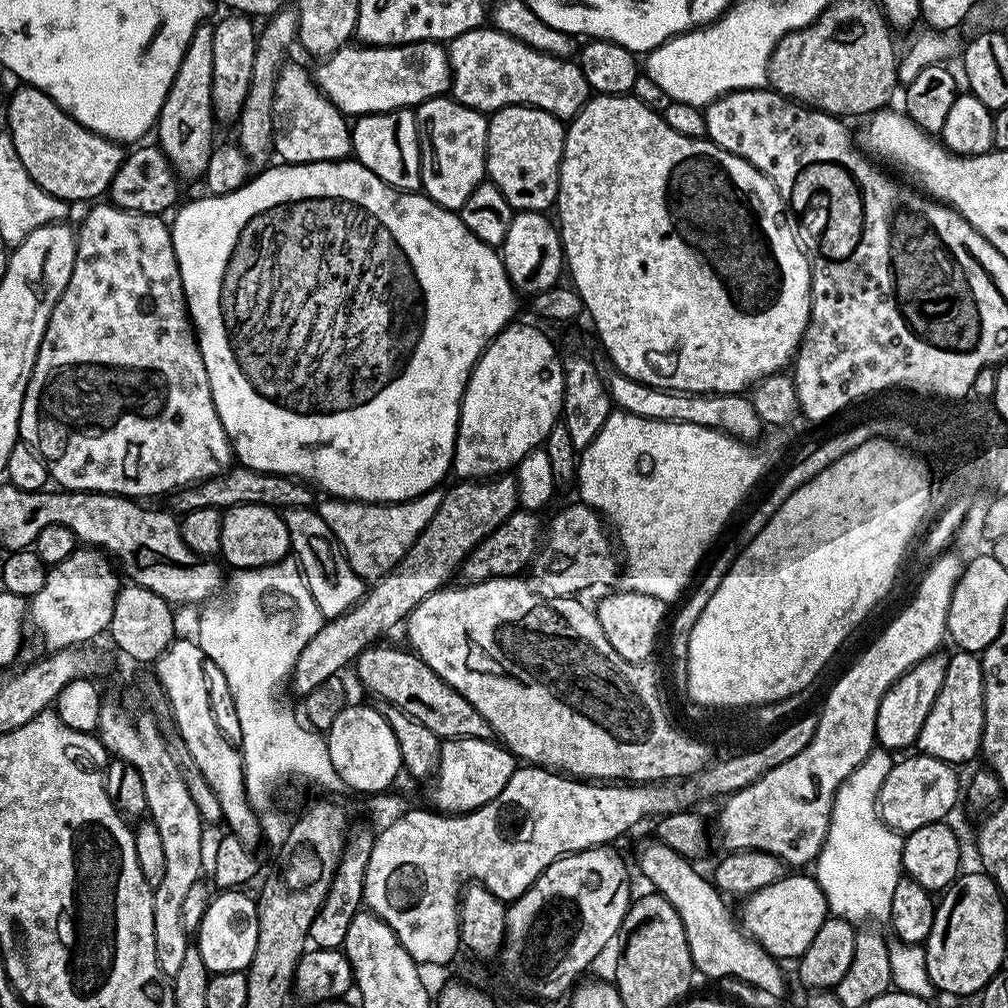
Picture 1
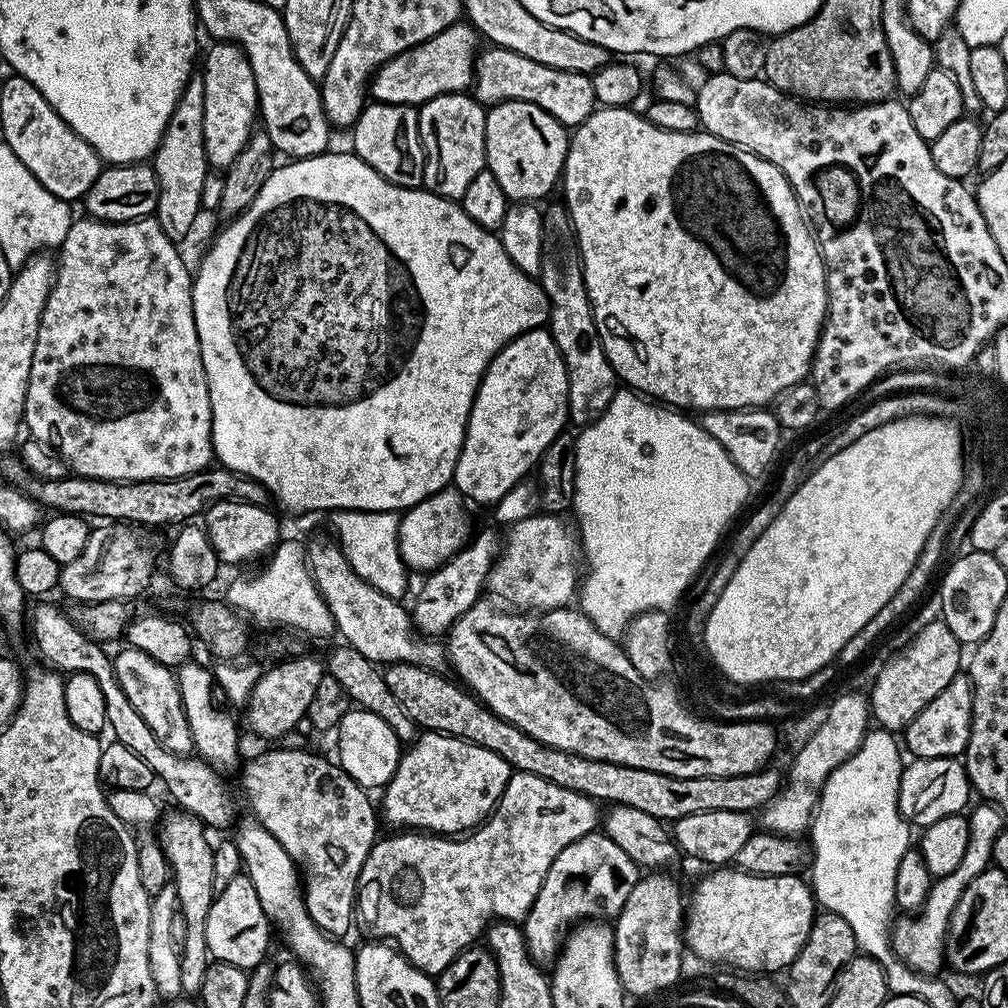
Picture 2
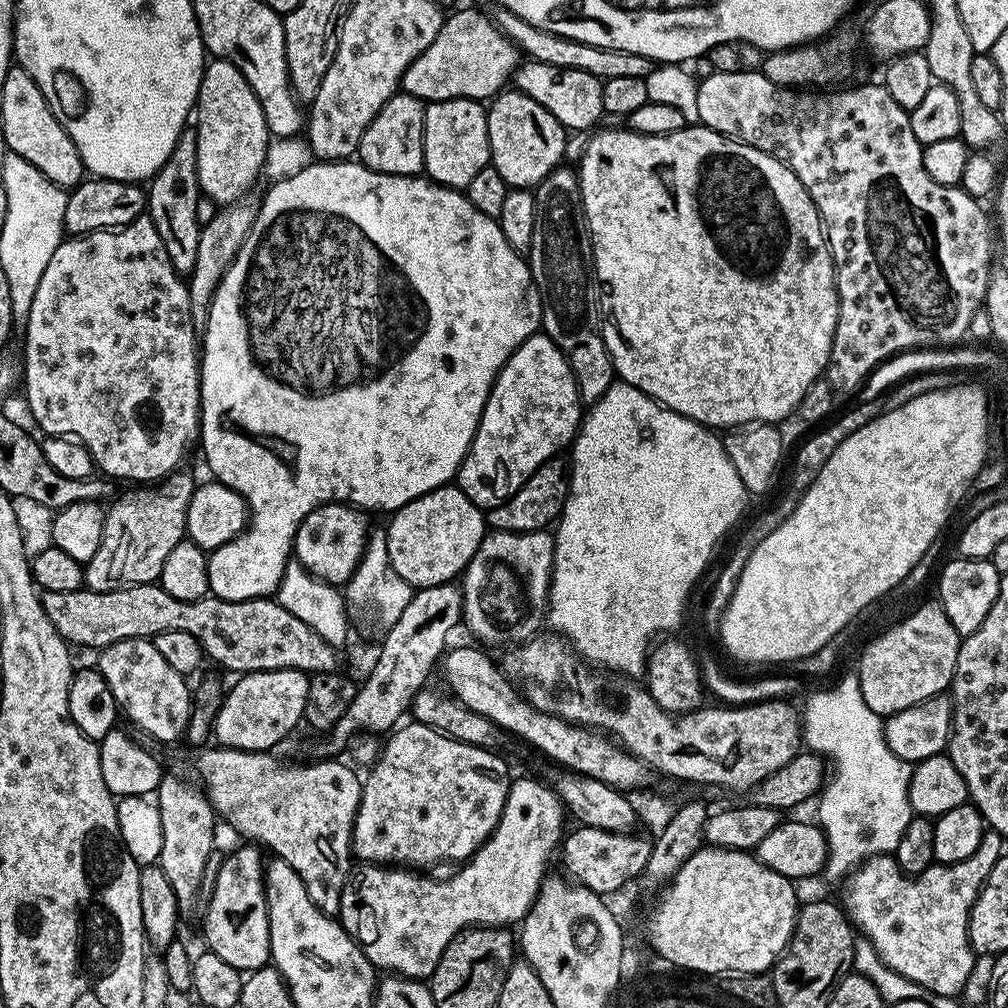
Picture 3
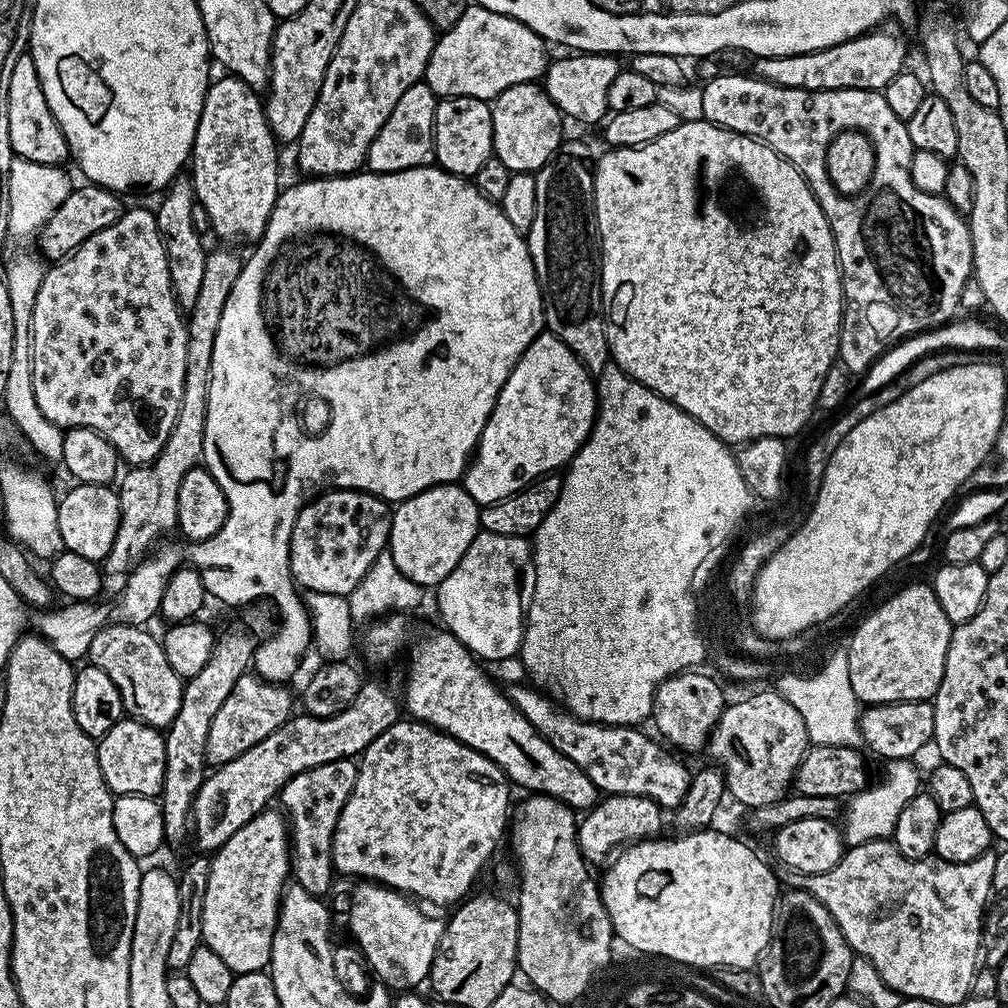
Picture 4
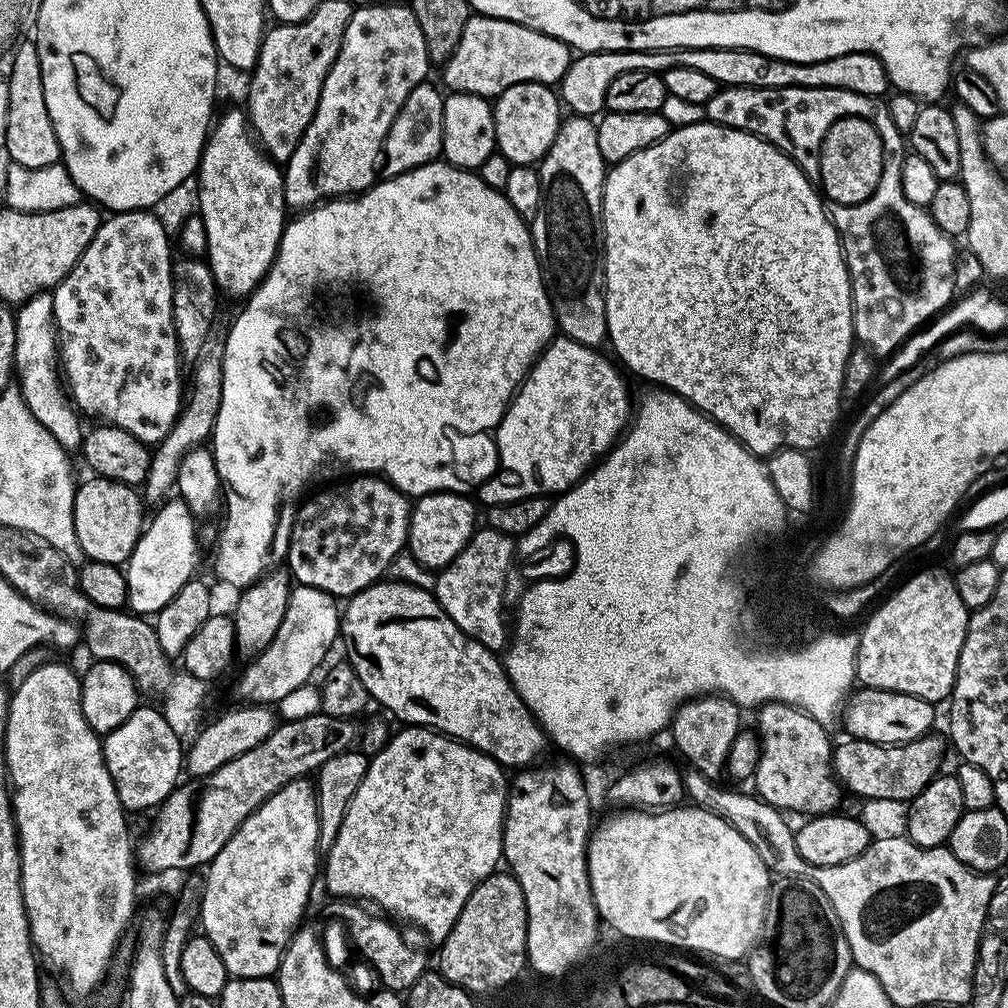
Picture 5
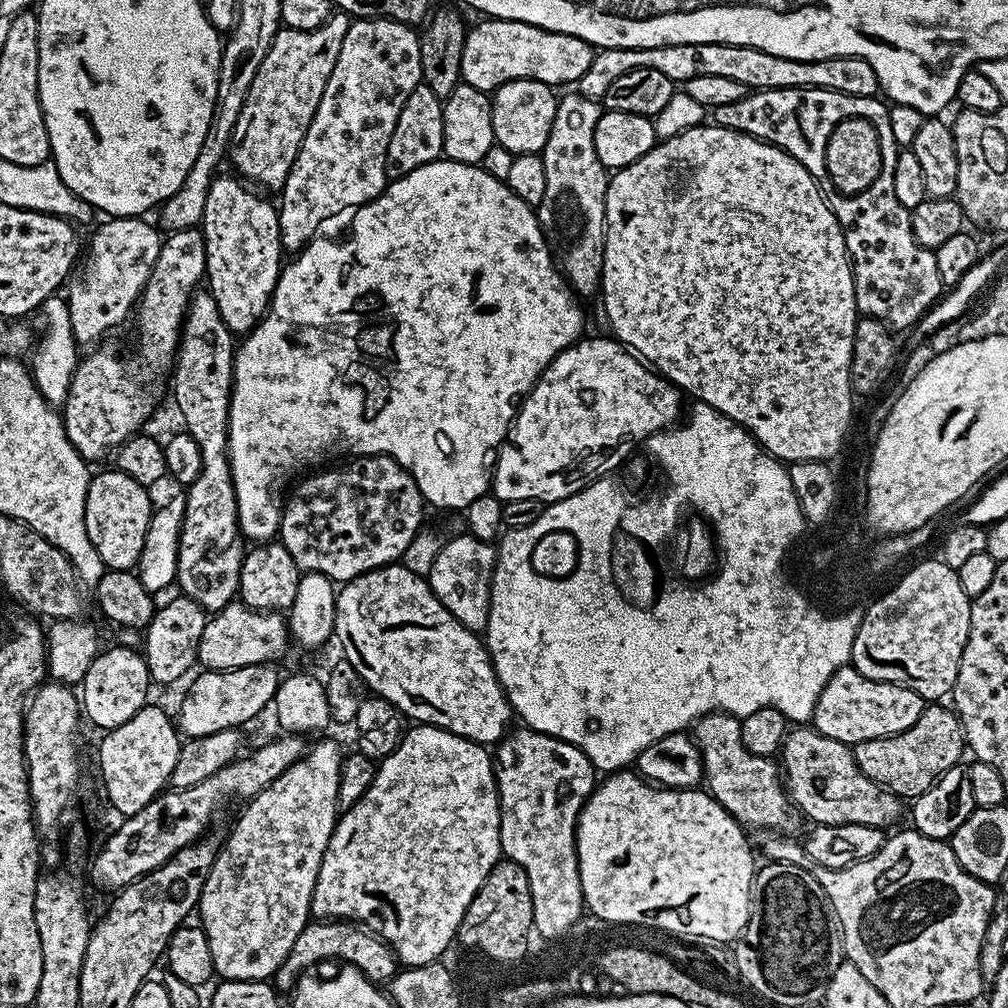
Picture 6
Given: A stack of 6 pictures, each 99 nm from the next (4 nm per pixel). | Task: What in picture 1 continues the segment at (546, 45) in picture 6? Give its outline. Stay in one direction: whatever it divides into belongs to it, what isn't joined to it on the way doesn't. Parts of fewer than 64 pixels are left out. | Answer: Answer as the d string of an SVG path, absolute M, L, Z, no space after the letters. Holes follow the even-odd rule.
M435 40L387 46L345 46L332 56L321 59L314 68L314 79L328 101L345 117L369 116L375 112L393 112L399 108L415 109L424 100L433 100L449 91L452 72L448 68L448 49Z

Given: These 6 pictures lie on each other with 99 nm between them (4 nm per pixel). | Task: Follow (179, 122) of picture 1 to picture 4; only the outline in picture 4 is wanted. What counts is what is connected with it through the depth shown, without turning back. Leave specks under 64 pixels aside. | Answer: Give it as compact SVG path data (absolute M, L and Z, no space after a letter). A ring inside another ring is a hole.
M177 178L168 185L160 205L155 205L158 234L162 238L162 246L166 250L166 262L170 262L170 282L174 286L174 294L181 309L190 310L198 299L202 287L202 277L206 271L208 252L202 241L202 234L195 228L193 209L197 199L192 185L187 179Z

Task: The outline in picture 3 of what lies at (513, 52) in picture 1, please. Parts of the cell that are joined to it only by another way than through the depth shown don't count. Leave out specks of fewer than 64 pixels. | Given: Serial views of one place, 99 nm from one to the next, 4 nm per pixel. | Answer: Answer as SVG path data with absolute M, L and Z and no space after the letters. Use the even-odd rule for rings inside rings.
M525 59L514 73L514 84L519 91L525 92L534 102L538 102L565 130L572 128L576 132L587 133L601 123L600 116L604 112L602 106L602 90L604 80L594 74L586 74L586 70L574 70L562 66L550 66L546 62ZM597 123L597 124L596 124ZM596 124L596 125L595 125ZM588 128L588 129L587 129Z

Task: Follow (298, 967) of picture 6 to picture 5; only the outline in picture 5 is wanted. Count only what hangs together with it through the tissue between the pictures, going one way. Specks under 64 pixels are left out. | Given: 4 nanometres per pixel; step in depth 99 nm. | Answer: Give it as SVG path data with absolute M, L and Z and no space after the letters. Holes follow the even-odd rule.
M336 902L333 904L336 904L332 908L333 914L344 923L349 938L356 943L357 950L372 963L377 978L384 983L381 985L387 991L400 994L412 988L414 982L418 982L418 978L426 970L424 956L414 945L408 944L407 938L395 928L397 925L387 915L375 914L376 916L371 916L366 909L359 908L359 906L364 906L356 902Z

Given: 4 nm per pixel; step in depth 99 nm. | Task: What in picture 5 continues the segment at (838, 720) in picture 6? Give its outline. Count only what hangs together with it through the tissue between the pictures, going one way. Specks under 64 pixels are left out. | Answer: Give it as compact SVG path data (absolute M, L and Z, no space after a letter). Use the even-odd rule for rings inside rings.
M857 687L857 692L844 704L844 729L849 736L875 744L905 744L929 735L936 712L933 701L901 692Z

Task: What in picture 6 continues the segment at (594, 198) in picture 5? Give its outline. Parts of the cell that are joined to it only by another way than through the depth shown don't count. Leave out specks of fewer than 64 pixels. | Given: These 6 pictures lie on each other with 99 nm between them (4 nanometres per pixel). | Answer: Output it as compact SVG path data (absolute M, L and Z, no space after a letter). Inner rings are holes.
M579 90L565 92L568 93L557 99L554 126L550 126L550 138L546 138L542 153L546 166L546 194L535 209L535 214L540 219L540 227L544 229L548 247L552 249L565 280L577 297L585 298L584 296L597 295L600 287L600 275L604 265L604 203L610 172L602 166L602 162L598 162L598 153L594 150L594 126L598 126L602 111L601 101L583 96Z

